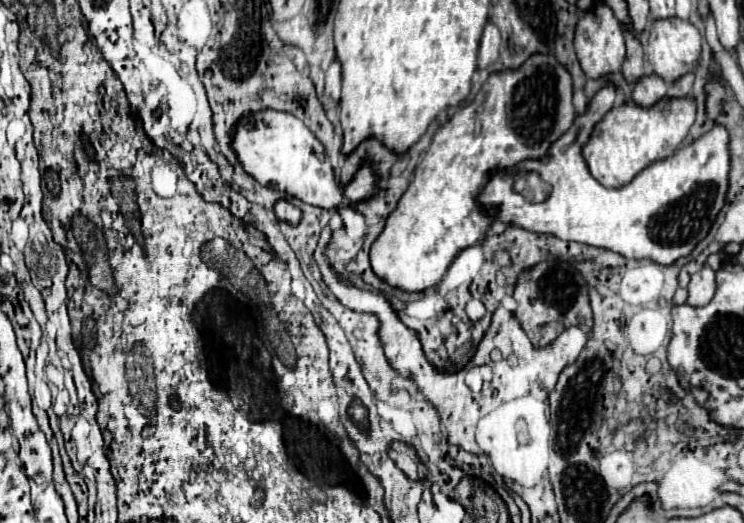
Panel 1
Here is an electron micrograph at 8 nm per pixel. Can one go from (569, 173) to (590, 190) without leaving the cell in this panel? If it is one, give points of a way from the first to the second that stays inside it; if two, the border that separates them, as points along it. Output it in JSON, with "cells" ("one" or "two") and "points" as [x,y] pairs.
{"cells":"one","points":[[579,185]]}

